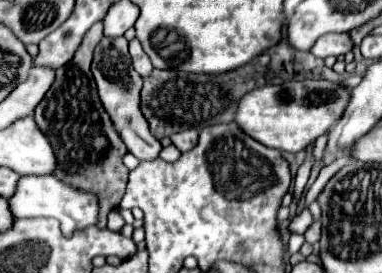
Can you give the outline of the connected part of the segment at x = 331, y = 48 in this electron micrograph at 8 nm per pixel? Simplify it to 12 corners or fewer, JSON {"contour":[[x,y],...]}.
{"contour":[[347,33],[321,37],[311,49],[315,57],[341,57],[353,51]]}

